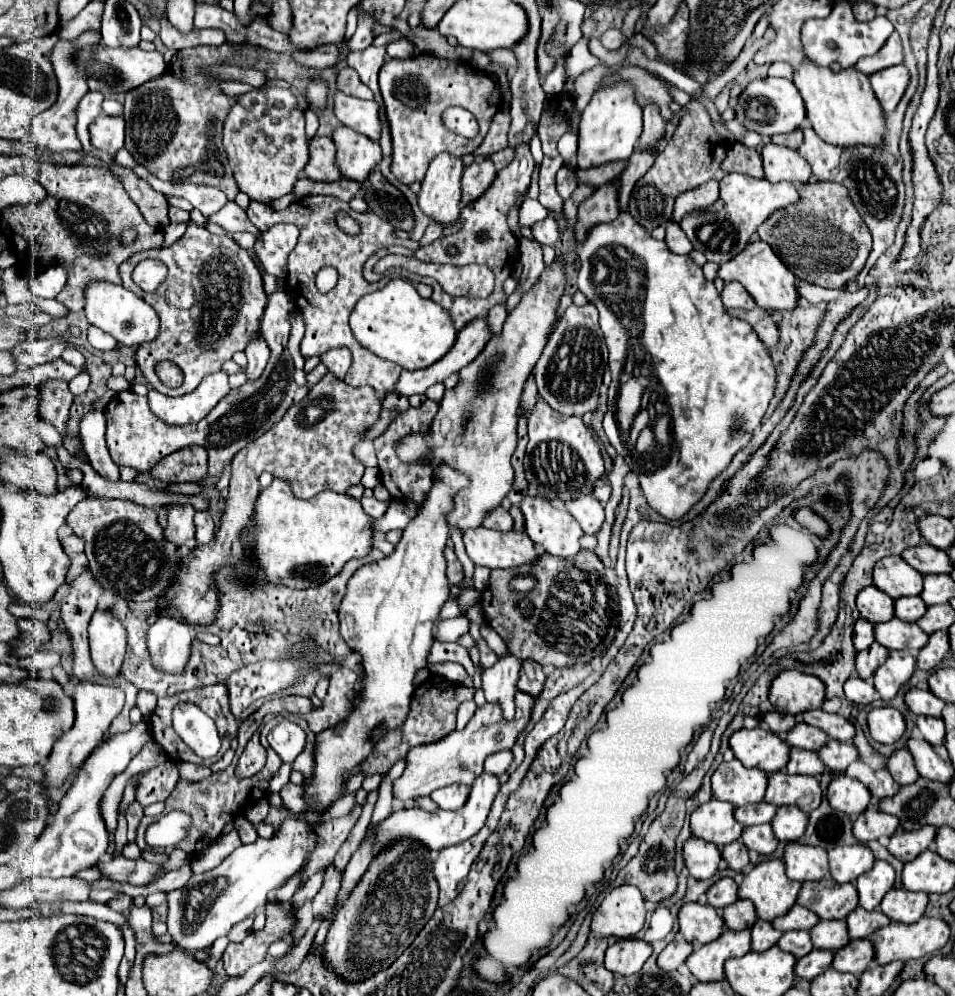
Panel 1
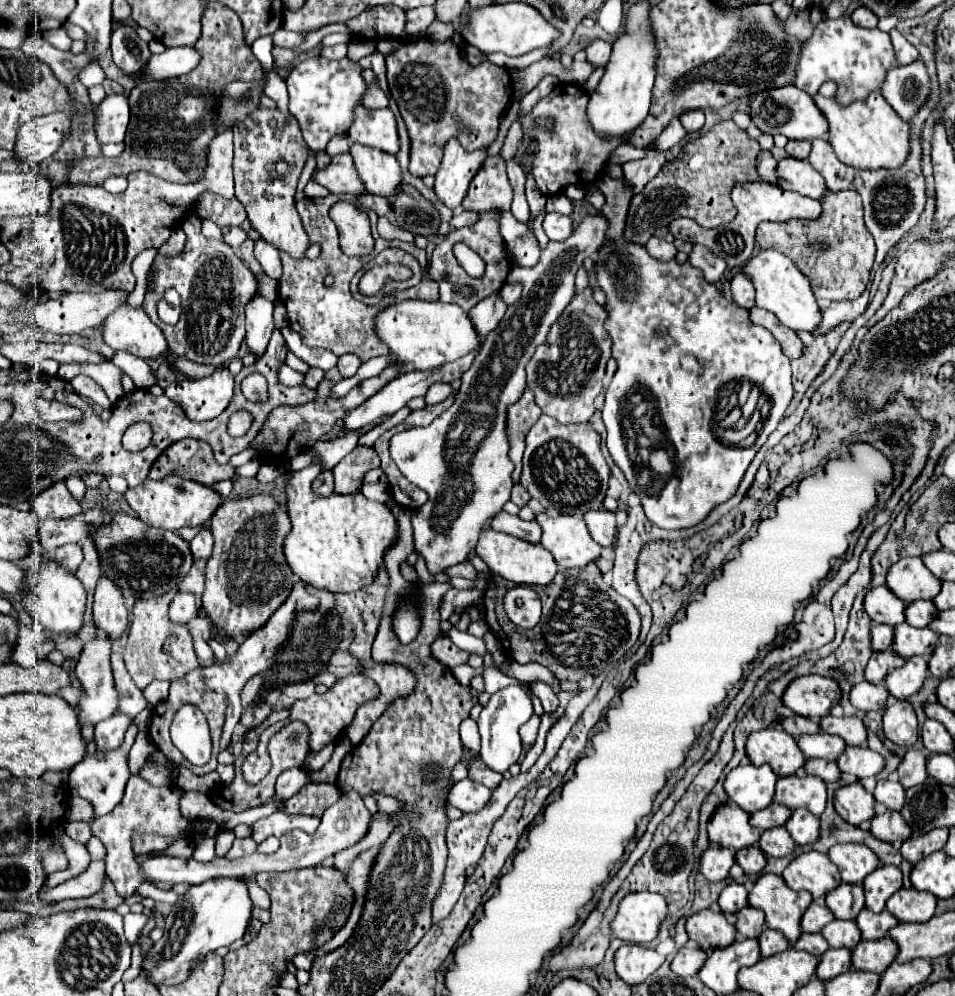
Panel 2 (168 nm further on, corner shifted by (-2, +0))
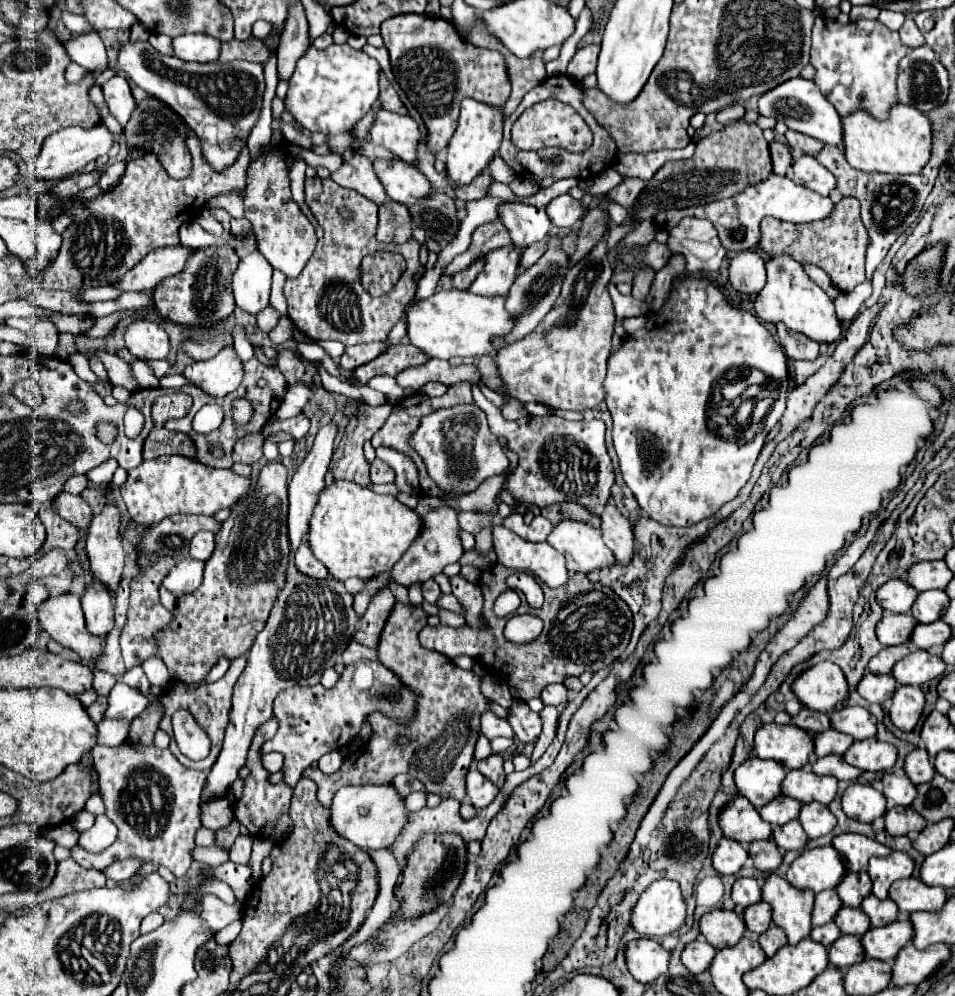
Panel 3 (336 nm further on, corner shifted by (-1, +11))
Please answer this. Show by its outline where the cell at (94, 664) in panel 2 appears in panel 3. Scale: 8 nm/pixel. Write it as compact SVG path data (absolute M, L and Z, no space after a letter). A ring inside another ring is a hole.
M88 585L84 595L80 597L82 611L86 617L88 631L98 637L106 637L114 627L114 595L104 589L104 585Z

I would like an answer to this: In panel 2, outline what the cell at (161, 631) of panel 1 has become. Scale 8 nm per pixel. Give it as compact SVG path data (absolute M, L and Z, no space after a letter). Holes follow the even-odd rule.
M177 594L169 606L169 620L173 624L189 624L193 618L197 618L197 600L191 594Z

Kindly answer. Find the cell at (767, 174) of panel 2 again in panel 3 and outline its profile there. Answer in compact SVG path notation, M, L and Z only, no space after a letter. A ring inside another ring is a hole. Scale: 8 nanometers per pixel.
M772 141L770 143L770 153L772 153L772 167L776 175L788 175L790 165L792 165L792 153L788 149L788 145L780 143L780 141Z

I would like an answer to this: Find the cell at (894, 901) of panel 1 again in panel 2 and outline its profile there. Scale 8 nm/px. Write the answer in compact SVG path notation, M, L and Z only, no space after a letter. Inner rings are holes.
M897 890L889 900L887 900L887 910L899 920L899 922L927 922L935 914L937 898L919 892L919 890Z

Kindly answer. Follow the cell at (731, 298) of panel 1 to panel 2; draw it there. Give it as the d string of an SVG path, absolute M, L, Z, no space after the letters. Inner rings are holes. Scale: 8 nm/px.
M735 274L731 280L731 292L733 292L733 302L741 308L753 308L755 306L755 288L751 280L743 274Z

